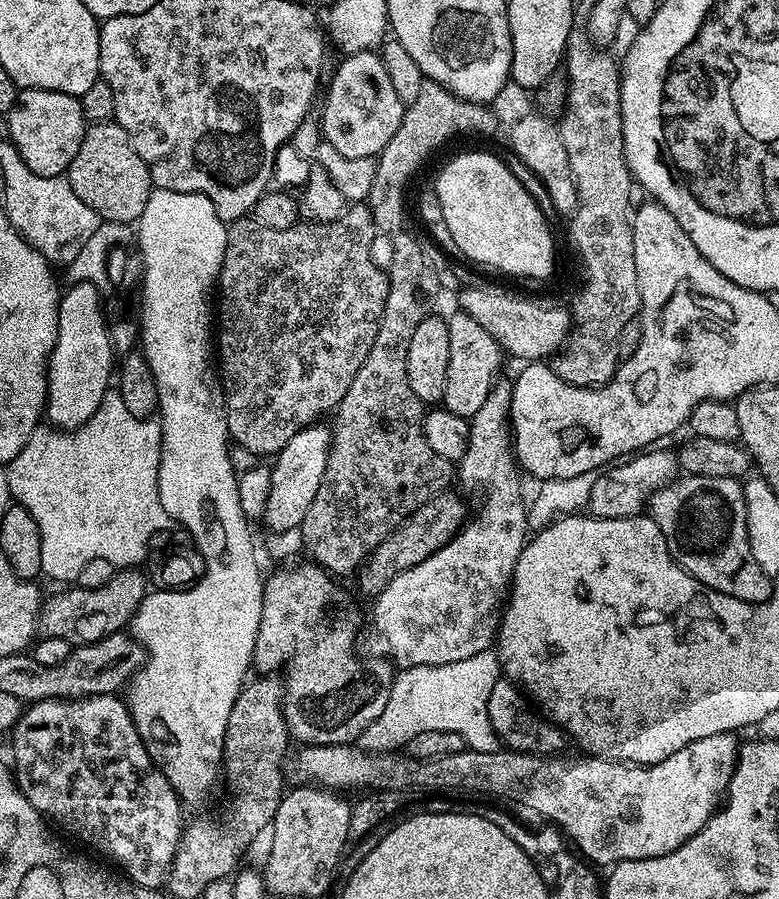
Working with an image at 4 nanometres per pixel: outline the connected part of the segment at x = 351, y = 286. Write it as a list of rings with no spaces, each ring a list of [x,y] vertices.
[[[364,202],[353,203],[344,209],[340,219],[328,223],[298,222],[289,228],[270,230],[270,226],[245,218],[231,221],[227,230],[226,254],[222,258],[218,281],[218,372],[222,377],[224,407],[228,410],[228,435],[235,447],[244,448],[259,458],[272,458],[282,450],[282,446],[286,446],[286,442],[290,442],[290,438],[294,438],[294,434],[323,421],[327,412],[328,415],[335,413],[342,398],[346,398],[346,390],[350,390],[354,374],[362,370],[362,362],[366,362],[366,354],[370,354],[370,346],[374,346],[374,337],[378,335],[378,324],[382,322],[386,306],[388,274],[372,261],[371,246],[377,230],[372,211]]]

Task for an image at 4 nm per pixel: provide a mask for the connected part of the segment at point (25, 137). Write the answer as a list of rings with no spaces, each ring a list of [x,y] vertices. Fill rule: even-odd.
[[[25,88],[17,94],[13,108],[6,113],[8,117],[8,139],[18,150],[18,154],[42,178],[63,176],[67,173],[78,146],[86,131],[86,121],[78,96],[65,92],[55,92],[45,88]]]

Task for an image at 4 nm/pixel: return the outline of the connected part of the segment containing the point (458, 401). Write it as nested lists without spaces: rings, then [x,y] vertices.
[[[459,310],[453,312],[453,316],[447,317],[450,330],[450,366],[446,366],[446,390],[442,404],[454,414],[470,418],[478,414],[492,385],[497,383],[502,349],[499,342],[490,338],[490,333],[479,322],[470,318],[470,314]]]

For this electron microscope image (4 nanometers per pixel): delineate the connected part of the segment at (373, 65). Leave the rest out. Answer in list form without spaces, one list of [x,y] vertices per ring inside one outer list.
[[[379,51],[354,52],[343,57],[344,61],[336,68],[336,73],[332,76],[332,81],[327,81],[328,93],[323,93],[324,113],[318,116],[319,125],[322,129],[323,139],[338,154],[346,154],[346,158],[366,158],[367,156],[376,158],[380,152],[394,138],[394,130],[404,117],[405,105],[398,98],[394,86],[390,82],[390,74],[386,74],[383,55]]]

